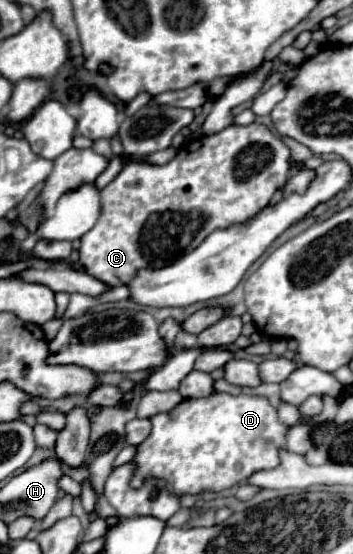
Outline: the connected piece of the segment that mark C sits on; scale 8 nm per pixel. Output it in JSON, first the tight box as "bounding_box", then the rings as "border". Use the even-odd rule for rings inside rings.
{"bounding_box":[80,123,290,285],"border":[[[260,123],[230,125],[220,133],[186,141],[178,155],[166,165],[128,163],[100,191],[100,219],[82,235],[80,265],[84,271],[106,285],[126,285],[142,267],[164,267],[194,251],[212,231],[242,223],[260,213],[272,195],[286,183],[290,149]]]}

